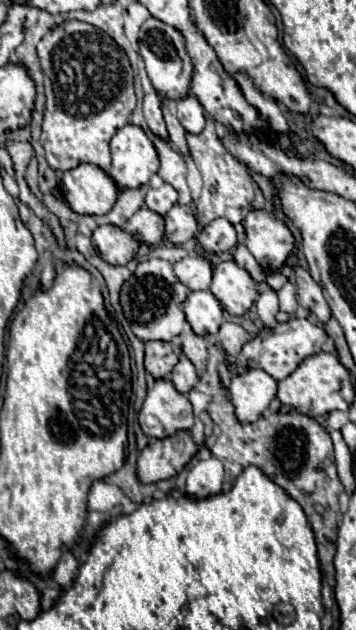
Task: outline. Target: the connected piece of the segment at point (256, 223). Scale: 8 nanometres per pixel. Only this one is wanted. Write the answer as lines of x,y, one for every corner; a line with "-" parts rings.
250,210
244,218
246,248
264,272
278,272
294,250
294,234
288,224
266,210

